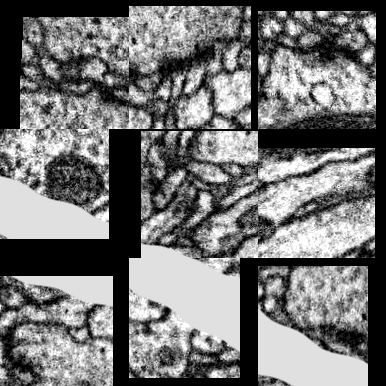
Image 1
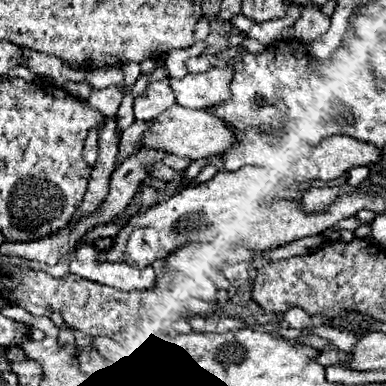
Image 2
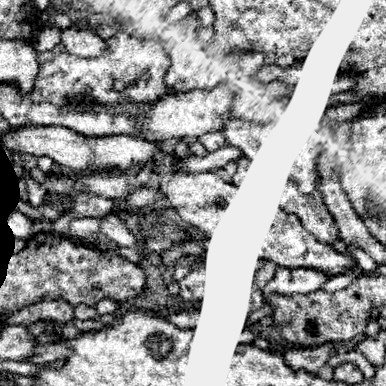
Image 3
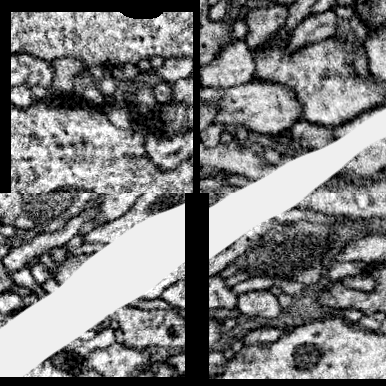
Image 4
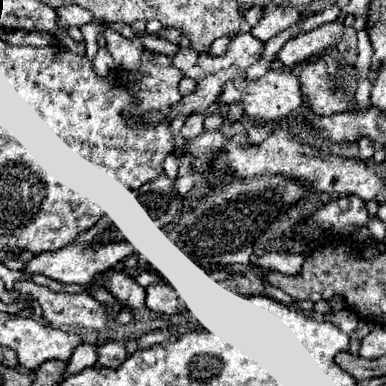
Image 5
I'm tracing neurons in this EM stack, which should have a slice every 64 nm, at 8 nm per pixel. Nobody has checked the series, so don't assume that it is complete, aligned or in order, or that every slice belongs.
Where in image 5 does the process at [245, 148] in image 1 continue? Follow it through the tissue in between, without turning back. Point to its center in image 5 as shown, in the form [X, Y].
[268, 99]

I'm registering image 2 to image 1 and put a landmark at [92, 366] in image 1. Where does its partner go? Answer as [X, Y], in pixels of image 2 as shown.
[69, 303]

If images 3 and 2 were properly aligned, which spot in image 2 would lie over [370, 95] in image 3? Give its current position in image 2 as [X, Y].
[72, 85]

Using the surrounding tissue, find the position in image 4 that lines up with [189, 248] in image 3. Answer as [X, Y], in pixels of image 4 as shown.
[264, 269]

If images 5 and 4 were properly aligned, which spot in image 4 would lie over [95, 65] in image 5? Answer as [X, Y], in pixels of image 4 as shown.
[111, 111]

